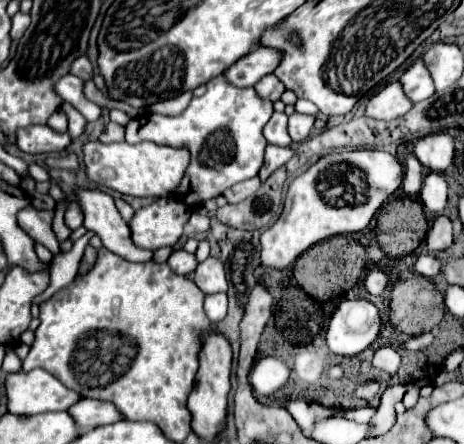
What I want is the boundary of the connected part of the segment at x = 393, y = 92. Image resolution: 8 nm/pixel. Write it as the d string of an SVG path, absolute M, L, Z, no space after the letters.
M392 81L388 83L380 93L376 93L368 105L366 105L366 115L374 117L374 119L382 119L382 121L390 121L396 117L406 115L410 109L414 107L414 103L410 101L410 97L404 93L402 83Z

